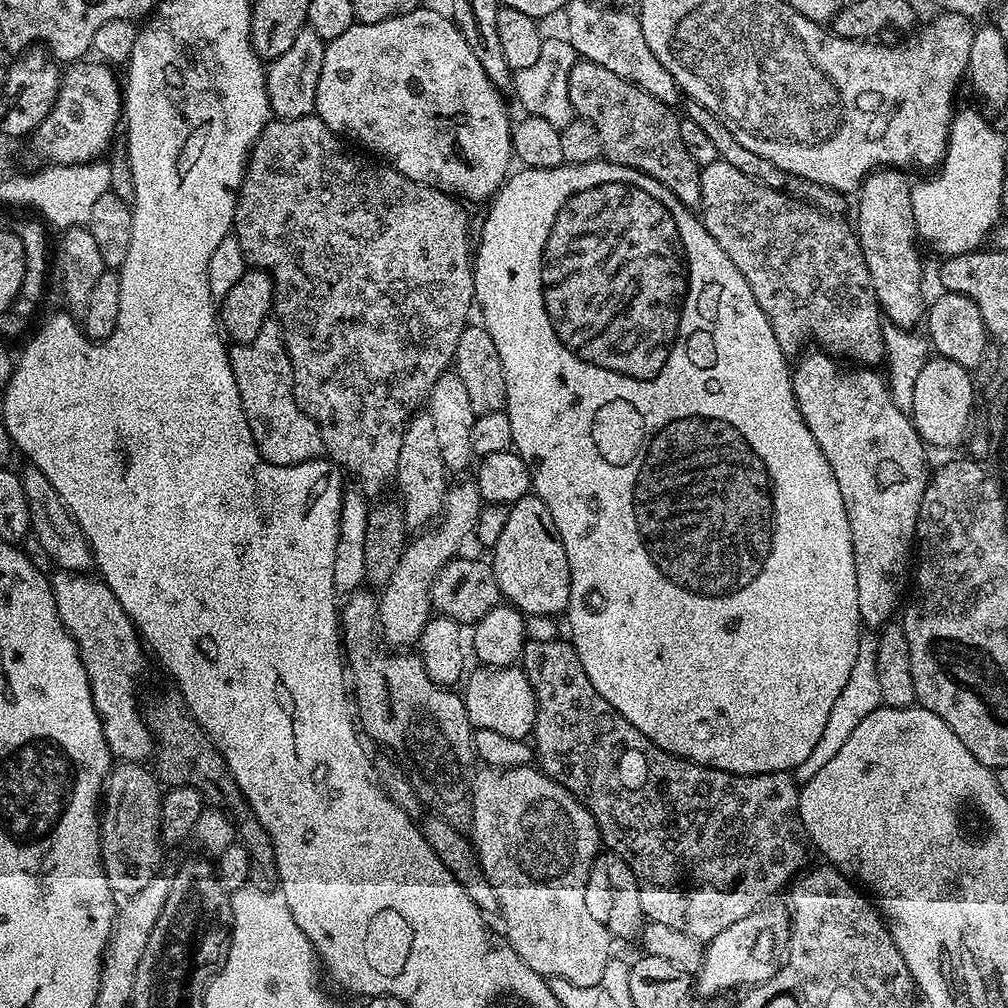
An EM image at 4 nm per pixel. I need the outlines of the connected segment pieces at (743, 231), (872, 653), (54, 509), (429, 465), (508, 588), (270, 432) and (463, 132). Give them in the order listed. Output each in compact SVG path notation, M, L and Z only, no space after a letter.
M725 160L710 162L701 168L699 207L704 208L702 219L710 238L726 250L726 258L738 266L738 270L750 282L762 314L774 330L774 338L782 346L785 356L796 358L805 351L813 340L817 349L837 358L849 356L849 361L864 366L876 366L885 359L884 329L885 317L874 294L874 282L870 282L870 270L862 254L860 238L853 225L839 215L818 210L806 200L798 200L787 192L759 184L754 178L746 178L742 170L734 170Z
M864 634L860 637L858 658L854 658L854 670L850 670L850 678L846 678L846 686L842 689L842 694L838 694L834 707L830 709L830 718L826 718L826 726L822 729L822 738L818 738L818 746L814 746L814 750L810 750L806 762L802 762L794 769L797 785L802 786L806 782L810 782L810 778L814 778L814 774L818 774L818 770L822 770L822 766L826 766L826 762L830 762L830 758L834 758L834 754L838 754L838 750L842 750L846 738L850 738L850 734L854 734L858 722L862 722L862 718L874 714L874 710L881 707L881 704L882 690L878 686L876 636Z
M31 466L25 467L25 472L19 473L22 490L28 503L28 522L31 535L36 536L41 548L56 564L57 569L65 572L89 571L94 564L92 550L88 540L82 534L81 528L72 517L72 511L62 502L58 490L50 486L50 478L42 474L42 470Z
M427 410L417 411L404 427L402 450L398 450L394 480L397 485L400 483L399 499L404 509L404 521L409 529L427 529L444 511L444 498L450 487L450 473L442 462L442 450L434 431L434 418L430 418Z
M529 494L511 504L506 526L491 553L490 563L498 578L501 597L513 608L520 609L525 617L567 613L572 573L570 562L558 526L554 526L554 518L550 518L550 510L540 496Z
M269 318L250 343L236 344L231 349L228 361L238 382L242 410L260 457L278 466L317 459L324 452L322 434L316 423L300 409L292 393L292 367L279 323Z
M421 6L410 14L382 22L357 22L346 34L338 34L338 38L325 43L315 115L337 136L365 144L369 153L377 152L372 154L383 158L406 178L435 185L464 202L487 201L499 192L514 164L514 124L511 119L508 121L504 100L470 46L466 46L466 38L462 38L456 23L445 13L443 16Z

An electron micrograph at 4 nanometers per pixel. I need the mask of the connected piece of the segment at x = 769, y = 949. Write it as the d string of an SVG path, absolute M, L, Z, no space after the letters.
M783 907L772 908L769 912L757 910L751 916L726 926L722 934L707 941L704 960L699 972L694 976L694 988L704 996L716 996L727 988L736 988L739 984L755 986L763 984L775 974L778 967L776 951L785 947L790 931L790 917Z

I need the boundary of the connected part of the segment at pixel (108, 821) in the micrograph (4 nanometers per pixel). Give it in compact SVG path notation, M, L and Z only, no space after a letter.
M120 762L108 773L108 779L104 781L102 793L102 815L100 817L100 861L104 867L104 873L108 884L117 897L127 898L138 894L142 886L150 883L161 871L160 859L163 858L165 849L160 838L160 798L162 785L151 771L144 769L143 763L129 764Z

